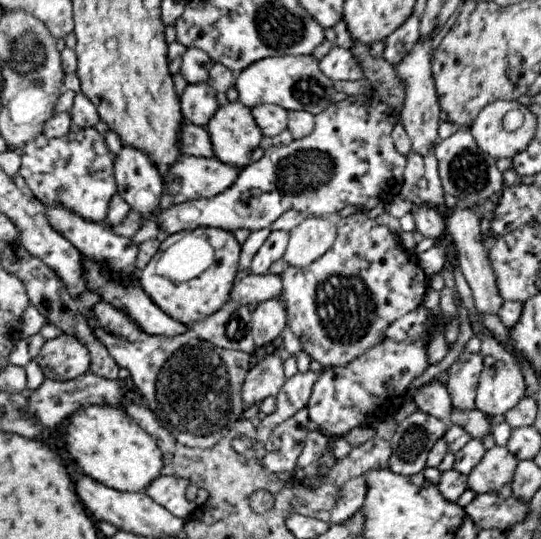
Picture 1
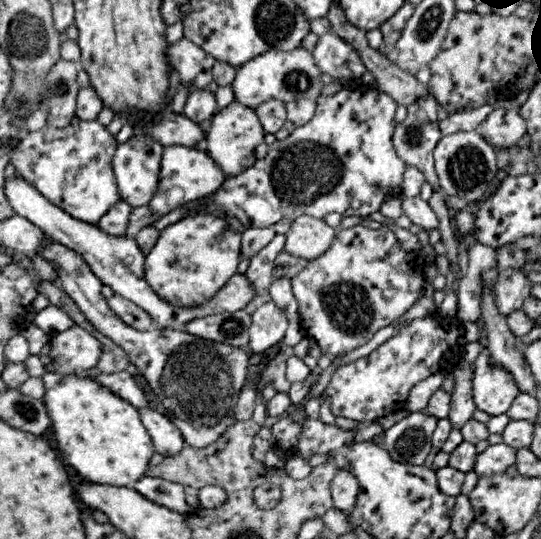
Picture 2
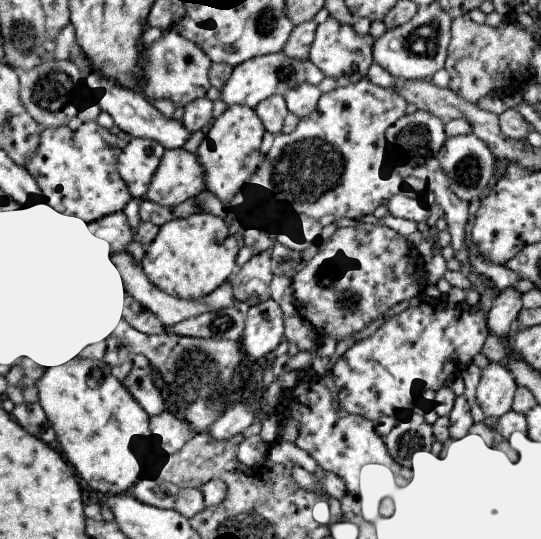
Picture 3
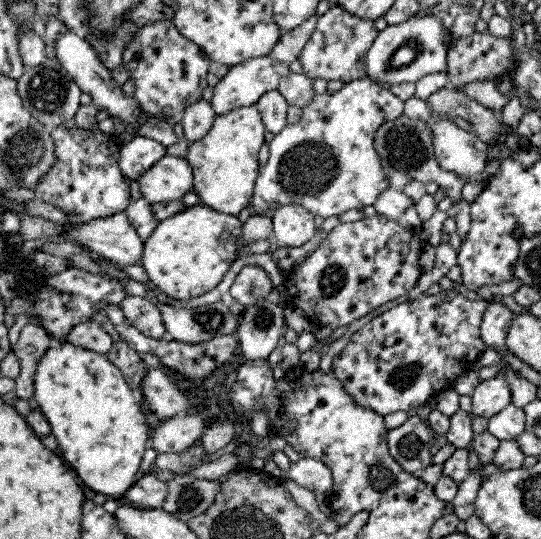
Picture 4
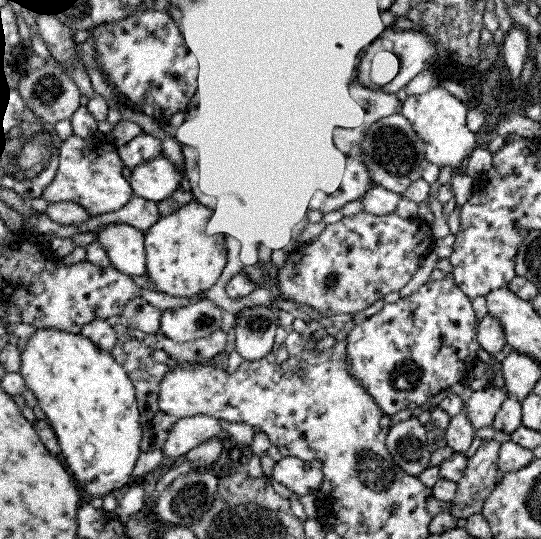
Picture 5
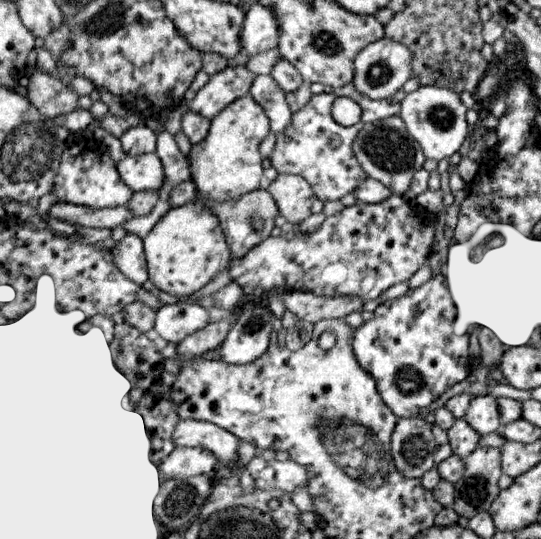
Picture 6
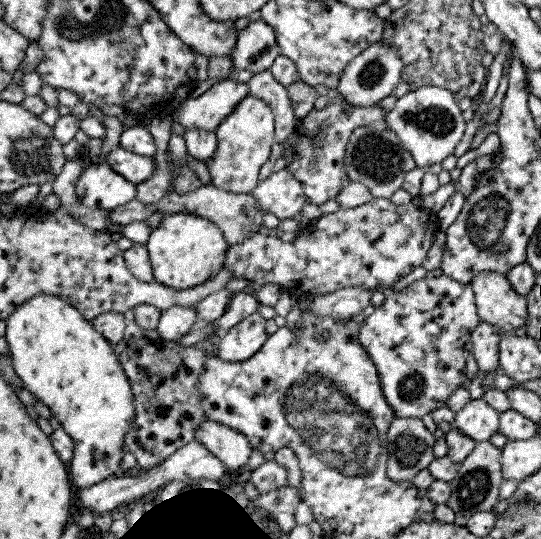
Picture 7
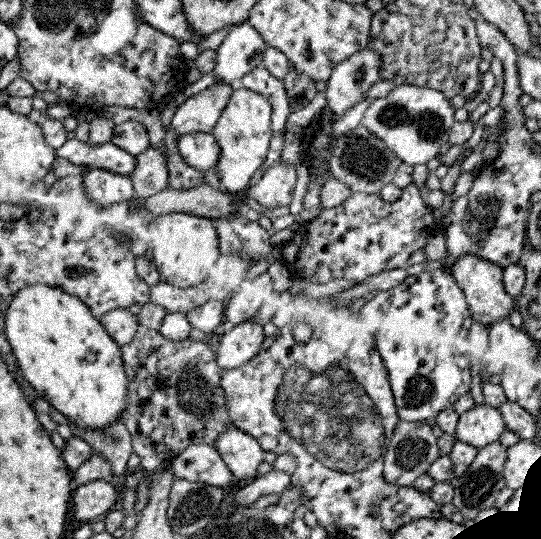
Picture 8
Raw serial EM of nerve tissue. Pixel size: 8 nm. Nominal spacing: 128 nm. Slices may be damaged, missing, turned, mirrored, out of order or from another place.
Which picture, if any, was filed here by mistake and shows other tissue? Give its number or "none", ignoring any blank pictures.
none

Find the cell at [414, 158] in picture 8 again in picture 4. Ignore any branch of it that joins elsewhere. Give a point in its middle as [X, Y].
[457, 151]

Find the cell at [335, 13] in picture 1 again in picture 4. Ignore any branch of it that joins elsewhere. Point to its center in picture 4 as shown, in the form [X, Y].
[292, 6]

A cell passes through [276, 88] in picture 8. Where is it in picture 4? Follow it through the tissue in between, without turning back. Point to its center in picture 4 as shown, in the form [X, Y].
[272, 108]

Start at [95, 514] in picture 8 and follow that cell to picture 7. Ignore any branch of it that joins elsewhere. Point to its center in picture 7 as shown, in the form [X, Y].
[192, 461]

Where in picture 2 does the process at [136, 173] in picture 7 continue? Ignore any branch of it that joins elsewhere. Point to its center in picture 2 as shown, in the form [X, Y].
[186, 174]

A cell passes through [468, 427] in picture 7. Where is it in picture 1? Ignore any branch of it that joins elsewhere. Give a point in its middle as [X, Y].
[501, 385]

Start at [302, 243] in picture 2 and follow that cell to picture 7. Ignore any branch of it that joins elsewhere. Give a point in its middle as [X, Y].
[281, 194]

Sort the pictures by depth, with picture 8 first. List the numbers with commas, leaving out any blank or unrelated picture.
8, 7, 6, 5, 4, 3, 2, 1

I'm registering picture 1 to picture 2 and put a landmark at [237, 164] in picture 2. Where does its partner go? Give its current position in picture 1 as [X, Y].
[238, 168]

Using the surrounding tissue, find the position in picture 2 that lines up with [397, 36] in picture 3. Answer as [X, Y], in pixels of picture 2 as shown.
[393, 39]

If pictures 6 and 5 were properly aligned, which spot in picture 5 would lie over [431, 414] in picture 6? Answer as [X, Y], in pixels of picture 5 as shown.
[428, 412]

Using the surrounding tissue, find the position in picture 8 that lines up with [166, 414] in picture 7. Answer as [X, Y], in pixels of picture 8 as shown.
[171, 416]

